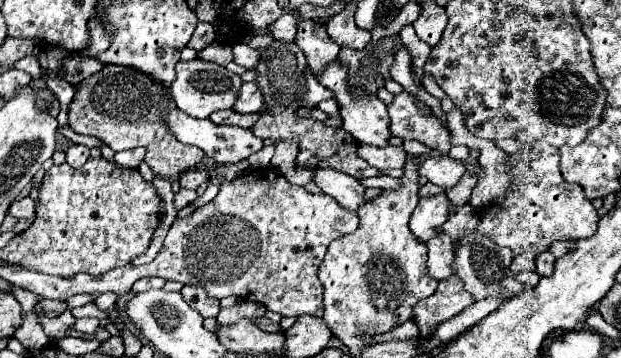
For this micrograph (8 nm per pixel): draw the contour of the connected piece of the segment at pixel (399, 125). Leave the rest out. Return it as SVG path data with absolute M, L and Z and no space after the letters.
M401 92L387 104L387 112L391 118L389 130L393 136L419 140L421 144L439 150L441 154L449 154L449 130L431 114L423 116L415 104L415 96L409 92Z

